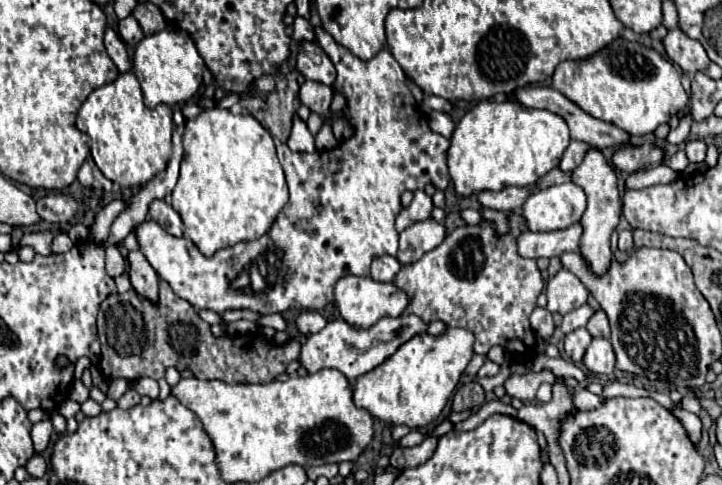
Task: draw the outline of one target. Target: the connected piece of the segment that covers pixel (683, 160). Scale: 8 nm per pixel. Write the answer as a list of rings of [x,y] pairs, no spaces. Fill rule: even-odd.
[[[677,151],[677,153],[673,153],[673,155],[669,157],[667,165],[669,165],[673,171],[681,173],[681,171],[689,165],[689,161],[687,161],[687,157],[685,157],[685,153],[683,153],[683,151]]]

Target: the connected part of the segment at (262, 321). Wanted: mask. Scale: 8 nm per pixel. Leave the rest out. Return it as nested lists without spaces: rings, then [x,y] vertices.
[[[265,315],[265,317],[257,319],[257,325],[261,325],[261,327],[273,327],[277,331],[283,331],[285,329],[285,319],[281,315]]]

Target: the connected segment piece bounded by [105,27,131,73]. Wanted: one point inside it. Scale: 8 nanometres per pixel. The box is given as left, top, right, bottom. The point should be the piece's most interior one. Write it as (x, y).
(114, 45)

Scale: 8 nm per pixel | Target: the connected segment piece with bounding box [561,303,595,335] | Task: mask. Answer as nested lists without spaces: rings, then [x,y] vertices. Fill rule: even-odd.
[[[581,305],[579,309],[573,309],[571,313],[567,313],[565,317],[563,317],[563,323],[561,323],[561,331],[567,335],[567,333],[571,333],[573,329],[579,329],[579,327],[585,327],[587,325],[587,321],[591,319],[591,315],[593,315],[595,311],[593,311],[593,307],[591,305]]]

